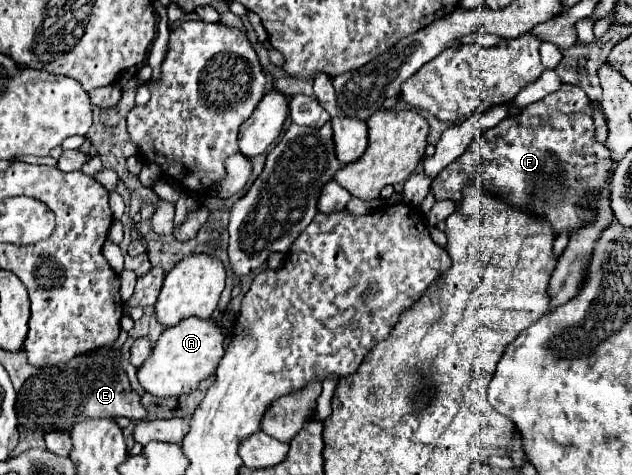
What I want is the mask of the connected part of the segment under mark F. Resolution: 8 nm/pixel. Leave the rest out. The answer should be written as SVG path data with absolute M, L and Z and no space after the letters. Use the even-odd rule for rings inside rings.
M562 85L556 93L524 107L520 115L502 119L492 129L482 129L460 157L438 173L430 193L436 201L450 199L458 207L462 189L472 179L480 179L500 199L528 207L538 219L548 221L556 235L572 235L594 221L594 199L604 189L610 169L612 153L594 135L590 99L580 87Z

